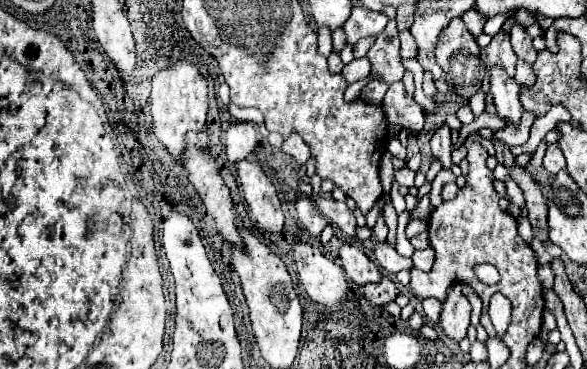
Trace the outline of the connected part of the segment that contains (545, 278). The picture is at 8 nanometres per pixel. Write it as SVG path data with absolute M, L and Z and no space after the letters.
M549 264L540 265L537 274L543 289L553 288L555 275Z

